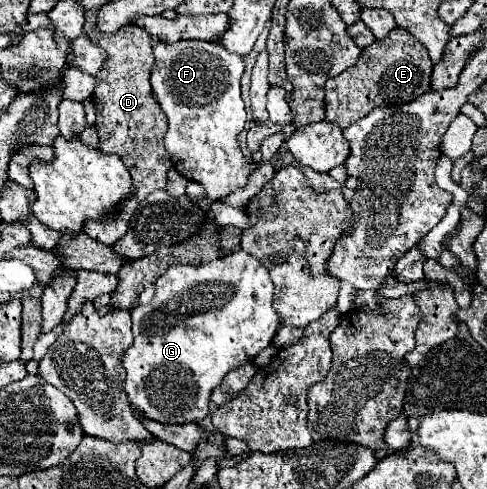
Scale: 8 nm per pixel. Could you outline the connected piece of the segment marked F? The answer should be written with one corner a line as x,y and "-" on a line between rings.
200,39
158,43
154,45
154,57
150,85
168,117
164,143
174,167
186,179
204,185
208,197
216,201
244,187
248,175
256,169
254,163
244,159
236,141
246,123
244,101
240,97
240,77
246,57
228,53
220,43

